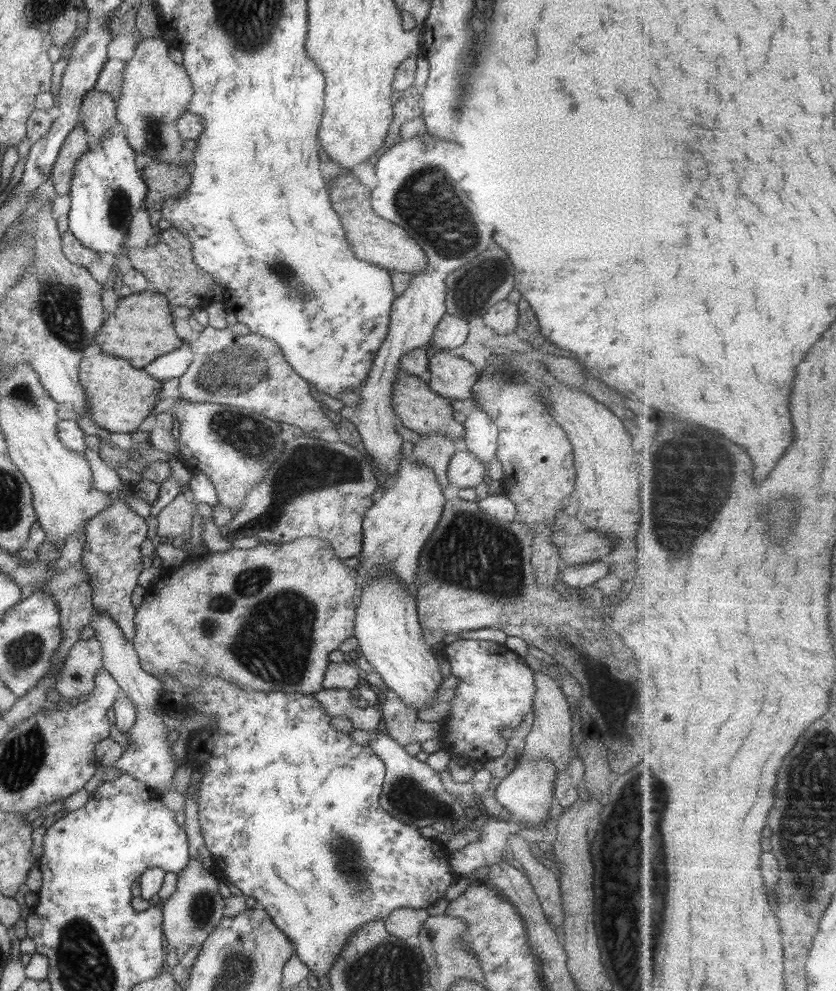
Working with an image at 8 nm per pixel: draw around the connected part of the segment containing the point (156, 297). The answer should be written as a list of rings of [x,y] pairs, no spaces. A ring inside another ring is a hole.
[[[143,291],[119,298],[113,313],[104,312],[94,344],[101,346],[103,353],[127,360],[132,368],[143,369],[158,356],[177,350],[182,345],[182,339],[175,332],[167,299],[157,291]]]

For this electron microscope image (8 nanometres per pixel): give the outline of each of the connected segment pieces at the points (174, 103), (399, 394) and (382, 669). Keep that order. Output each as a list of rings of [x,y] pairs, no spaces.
[[[145,37],[134,48],[131,60],[125,61],[115,118],[134,153],[145,154],[155,163],[188,164],[191,168],[191,157],[183,148],[184,140],[177,134],[175,123],[187,111],[192,89],[182,65],[169,59],[168,47],[160,37]]]
[[[399,370],[392,384],[391,404],[400,425],[420,436],[435,433],[458,443],[464,440],[464,428],[462,423],[453,419],[449,400],[431,392],[431,389],[425,383],[425,378],[409,375]]]
[[[381,573],[371,581],[360,586],[360,594],[354,611],[353,636],[357,639],[357,653],[372,666],[379,678],[388,688],[389,693],[397,696],[407,709],[419,710],[428,708],[436,697],[437,688],[441,686],[442,674],[439,668],[439,657],[432,652],[432,647],[425,644],[422,629],[416,613],[416,600],[408,592],[405,584],[399,583],[391,573]]]

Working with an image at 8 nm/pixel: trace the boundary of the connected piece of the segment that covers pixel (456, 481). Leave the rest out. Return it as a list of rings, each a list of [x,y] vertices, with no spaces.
[[[464,447],[457,448],[450,458],[446,475],[451,485],[473,488],[486,480],[487,468]]]

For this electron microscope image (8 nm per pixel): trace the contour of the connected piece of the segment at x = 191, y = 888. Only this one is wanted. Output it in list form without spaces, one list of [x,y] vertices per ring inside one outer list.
[[[189,859],[185,868],[180,870],[176,878],[175,892],[162,904],[162,938],[165,950],[175,950],[179,960],[190,948],[200,946],[209,933],[223,918],[225,899],[219,894],[219,886],[215,878],[203,868],[197,859]]]

